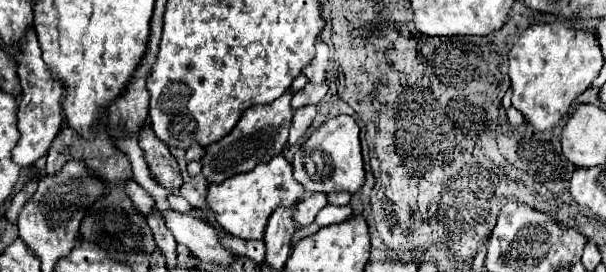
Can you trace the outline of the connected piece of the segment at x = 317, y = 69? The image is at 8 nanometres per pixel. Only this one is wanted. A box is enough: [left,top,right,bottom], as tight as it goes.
[303,38,329,84]

